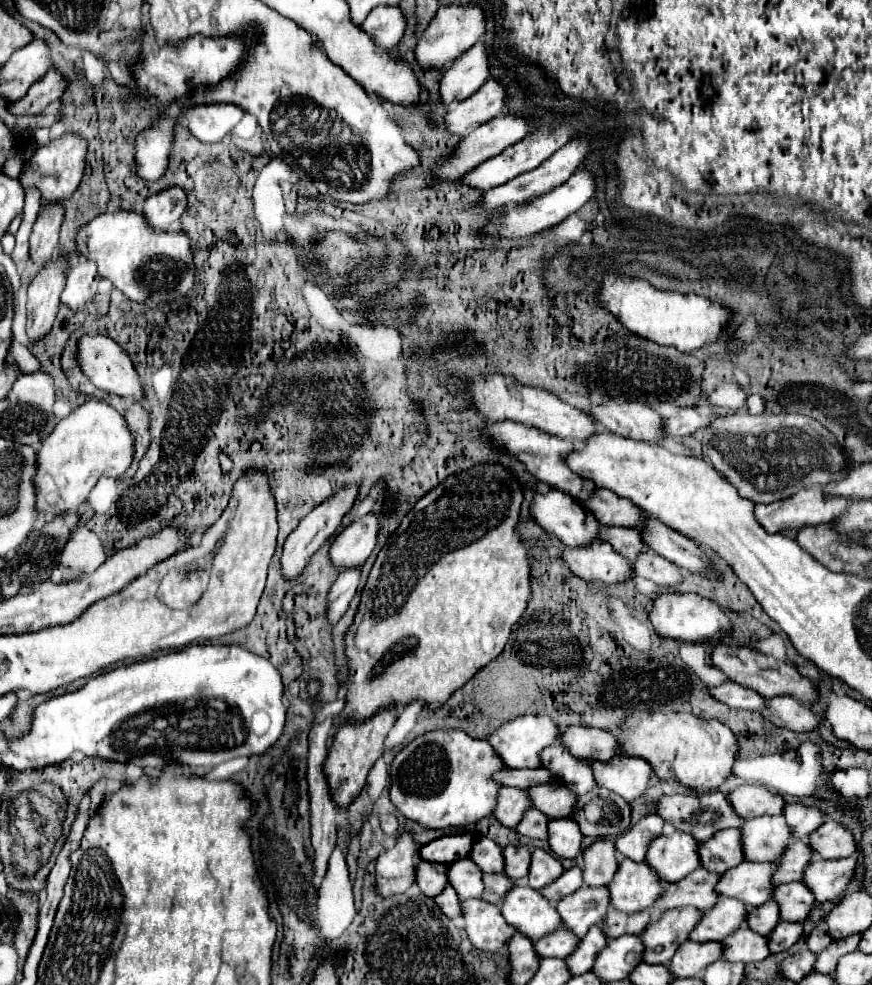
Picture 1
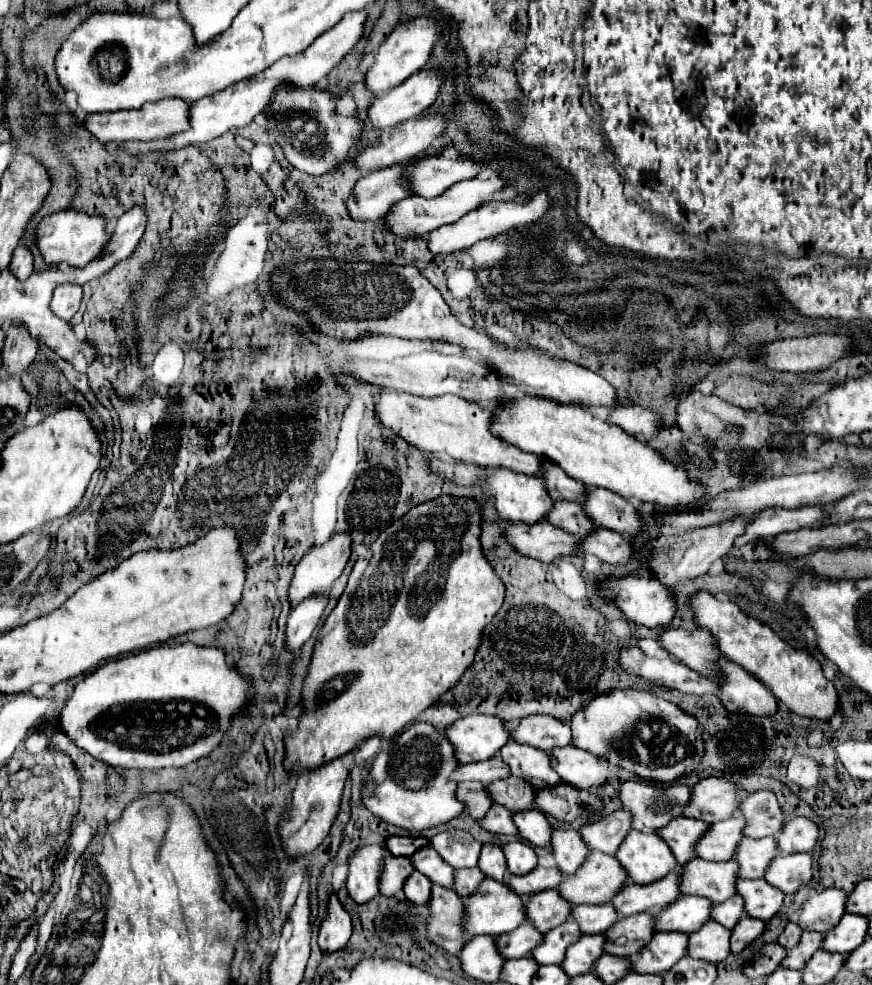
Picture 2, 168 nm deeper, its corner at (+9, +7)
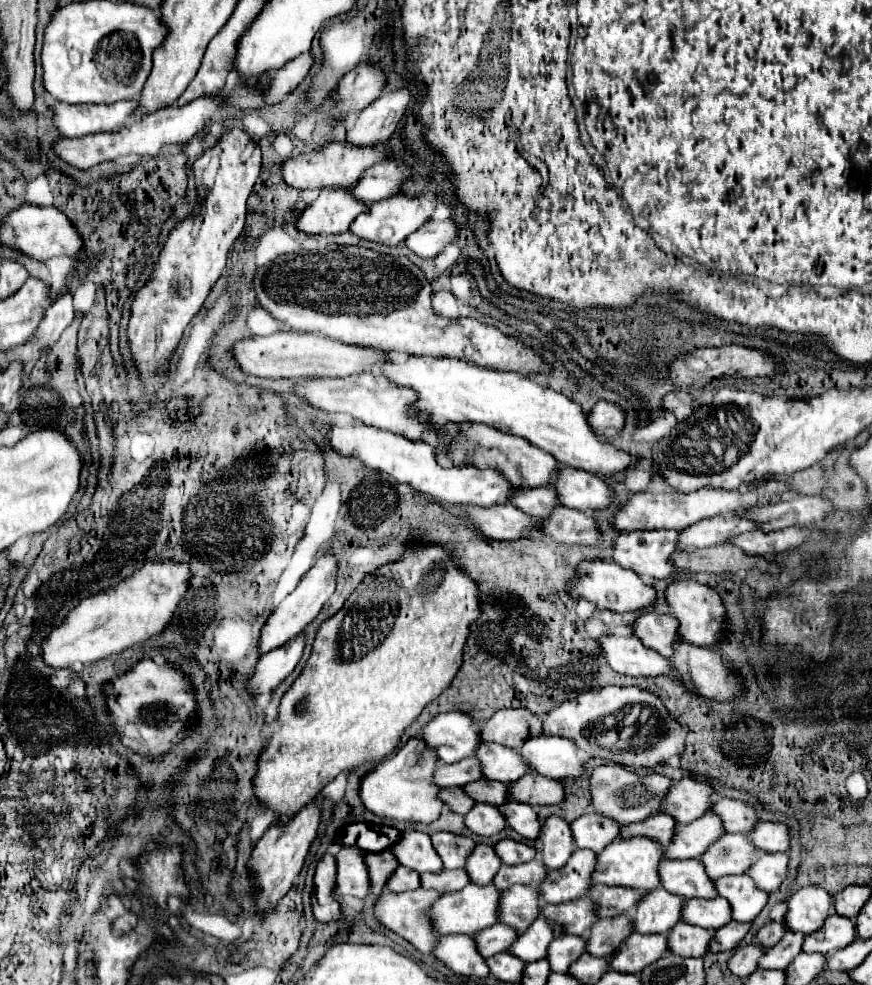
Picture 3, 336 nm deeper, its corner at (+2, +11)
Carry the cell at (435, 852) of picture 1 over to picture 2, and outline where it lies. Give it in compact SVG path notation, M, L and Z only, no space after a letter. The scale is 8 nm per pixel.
M392 836L386 840L386 848L394 854L394 856L412 856L416 850L420 850L420 846L430 846L428 838L402 838L402 836Z

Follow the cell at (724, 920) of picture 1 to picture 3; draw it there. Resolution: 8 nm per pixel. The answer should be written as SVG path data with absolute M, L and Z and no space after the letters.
M657 886L647 892L635 906L633 930L639 934L667 934L681 918L683 900L675 894L669 894L665 888Z

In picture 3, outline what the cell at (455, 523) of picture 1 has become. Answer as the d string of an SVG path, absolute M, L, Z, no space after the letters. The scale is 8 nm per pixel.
M441 546L407 550L401 560L391 562L391 564L387 564L387 566L383 566L383 568L379 568L373 574L369 574L369 576L363 578L363 582L357 586L355 594L349 596L349 600L345 602L345 606L335 616L327 618L319 626L315 642L313 642L311 656L309 656L303 672L297 676L297 680L293 682L293 686L281 698L279 714L277 714L277 722L281 724L281 728L267 740L263 752L259 754L257 774L253 778L253 792L255 792L255 798L267 810L275 812L275 822L277 824L285 824L305 804L311 804L311 800L315 800L317 794L325 788L325 784L331 782L331 780L335 780L343 770L359 768L365 762L375 762L375 760L381 760L381 758L389 756L391 752L395 752L395 748L399 744L399 736L403 734L403 730L421 714L421 710L431 700L435 700L451 684L451 680L459 672L459 668L461 668L461 656L463 656L463 644L465 644L467 634L469 634L469 624L479 616L479 612L481 612L481 602L479 602L479 590L477 590L475 582L449 560L449 554L443 552Z

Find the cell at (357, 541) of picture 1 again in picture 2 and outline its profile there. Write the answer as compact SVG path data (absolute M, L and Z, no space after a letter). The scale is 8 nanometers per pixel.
M348 532L332 534L320 546L314 546L298 562L294 580L290 586L290 604L296 606L300 600L330 590L332 582L342 574L350 554L352 536Z

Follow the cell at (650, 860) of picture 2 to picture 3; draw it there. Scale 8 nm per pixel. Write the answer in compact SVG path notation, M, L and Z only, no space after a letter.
M629 838L629 840L615 840L611 846L607 846L601 854L597 854L595 874L591 876L593 882L607 884L607 886L623 886L623 888L639 888L639 890L653 890L659 882L659 862L663 860L663 850L659 842L651 838Z

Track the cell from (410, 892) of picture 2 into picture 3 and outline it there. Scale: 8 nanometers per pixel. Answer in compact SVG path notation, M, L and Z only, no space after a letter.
M399 866L395 874L387 880L387 888L391 892L407 892L407 890L417 890L419 888L419 874L413 870L407 870L405 866Z

